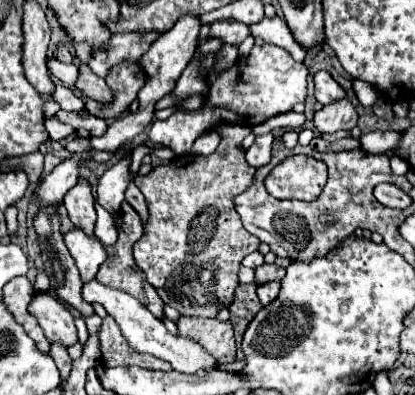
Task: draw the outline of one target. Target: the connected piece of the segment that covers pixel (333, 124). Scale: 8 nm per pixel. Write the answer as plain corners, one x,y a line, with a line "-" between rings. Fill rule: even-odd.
337,100
315,112
315,128
323,134
337,130
351,130
357,126
357,112
349,100

